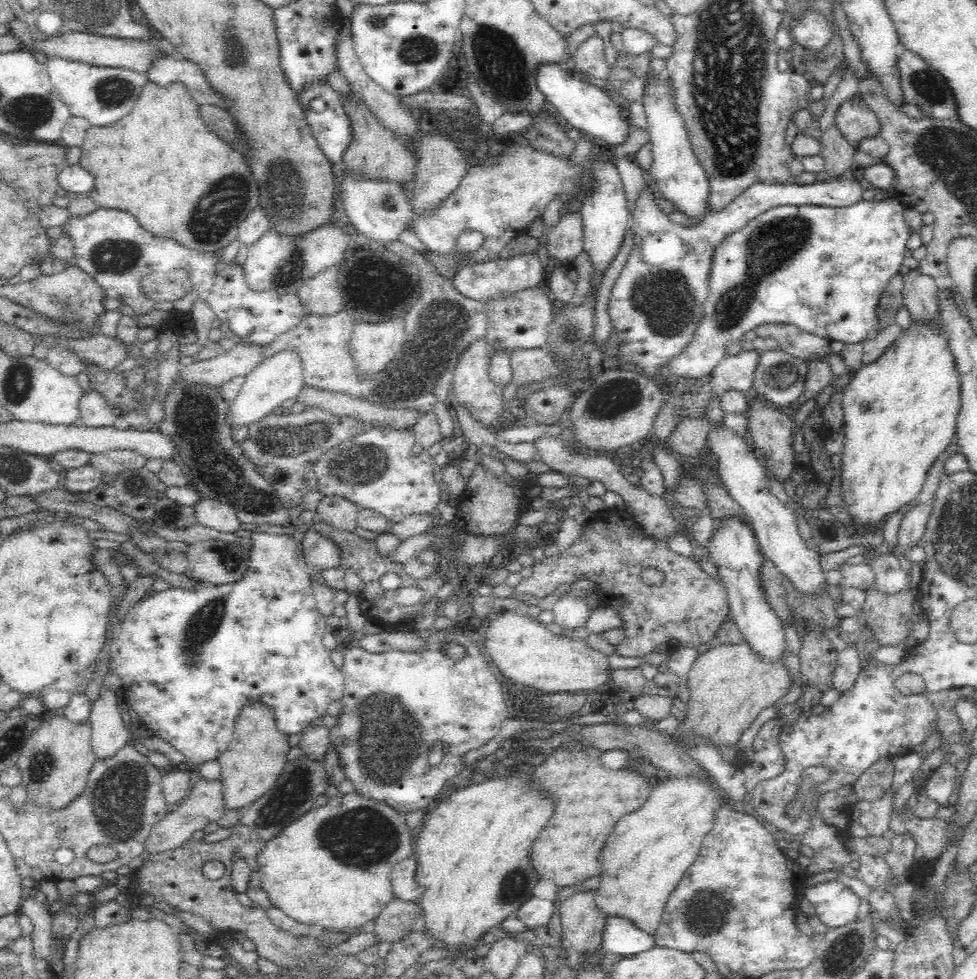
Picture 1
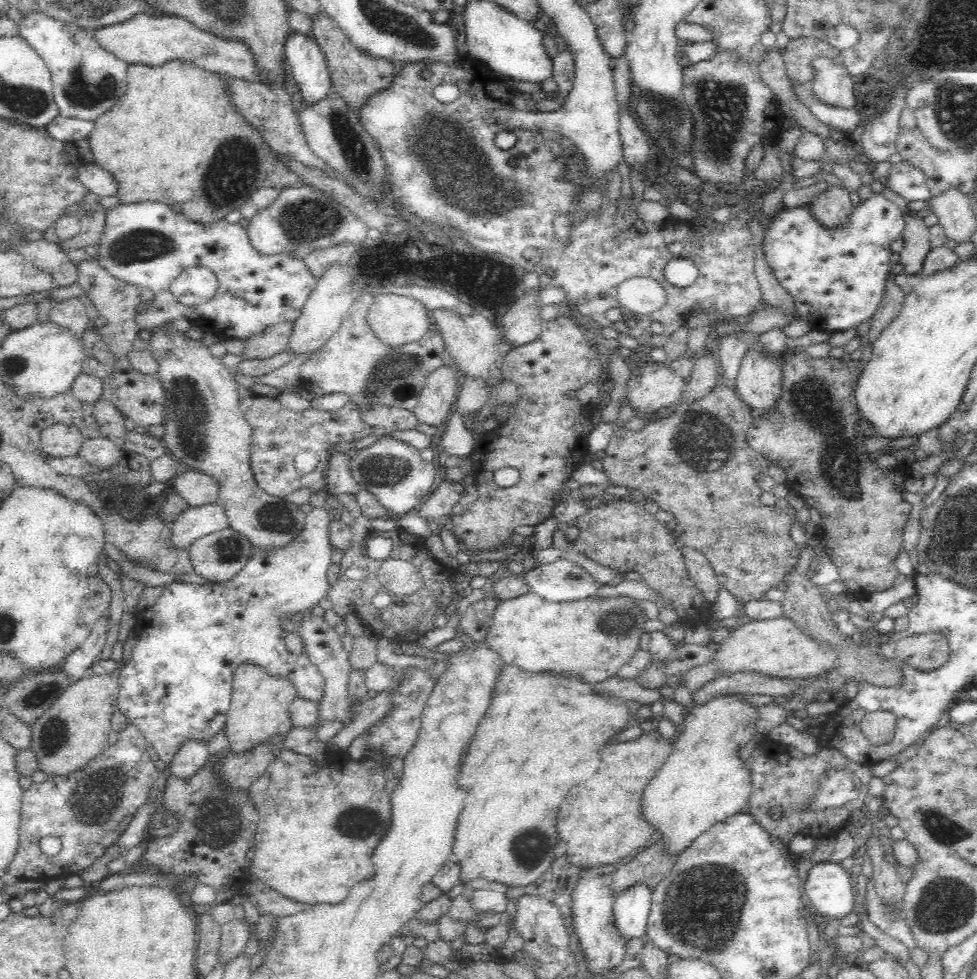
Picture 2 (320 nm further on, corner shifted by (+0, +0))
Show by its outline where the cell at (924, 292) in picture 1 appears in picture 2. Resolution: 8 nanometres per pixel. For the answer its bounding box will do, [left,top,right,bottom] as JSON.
[900,211,931,281]

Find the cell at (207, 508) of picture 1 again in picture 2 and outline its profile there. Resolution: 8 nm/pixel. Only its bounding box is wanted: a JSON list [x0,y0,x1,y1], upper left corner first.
[171,470,219,507]

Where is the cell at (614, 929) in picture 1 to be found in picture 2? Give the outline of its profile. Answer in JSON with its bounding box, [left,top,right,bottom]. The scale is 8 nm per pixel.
[613,884,651,940]

